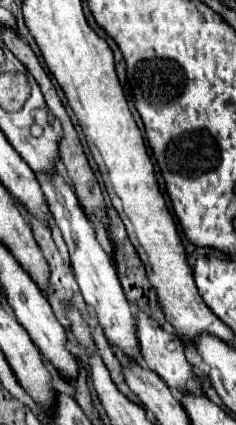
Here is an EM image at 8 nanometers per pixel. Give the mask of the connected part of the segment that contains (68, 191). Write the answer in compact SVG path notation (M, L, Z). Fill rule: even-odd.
M51 171L51 173L35 173L41 191L45 195L49 213L55 221L55 225L61 229L63 239L69 247L69 255L71 255L71 267L77 279L77 285L81 289L81 295L87 303L91 303L97 309L99 315L99 323L103 325L105 337L111 345L115 345L117 349L121 349L123 355L137 359L139 355L139 345L137 345L137 337L135 337L135 319L131 313L131 305L127 303L121 283L117 279L115 267L109 259L109 255L103 251L103 247L97 243L95 239L95 229L93 225L87 221L87 215L73 191L73 187L69 183L65 183L61 171Z

